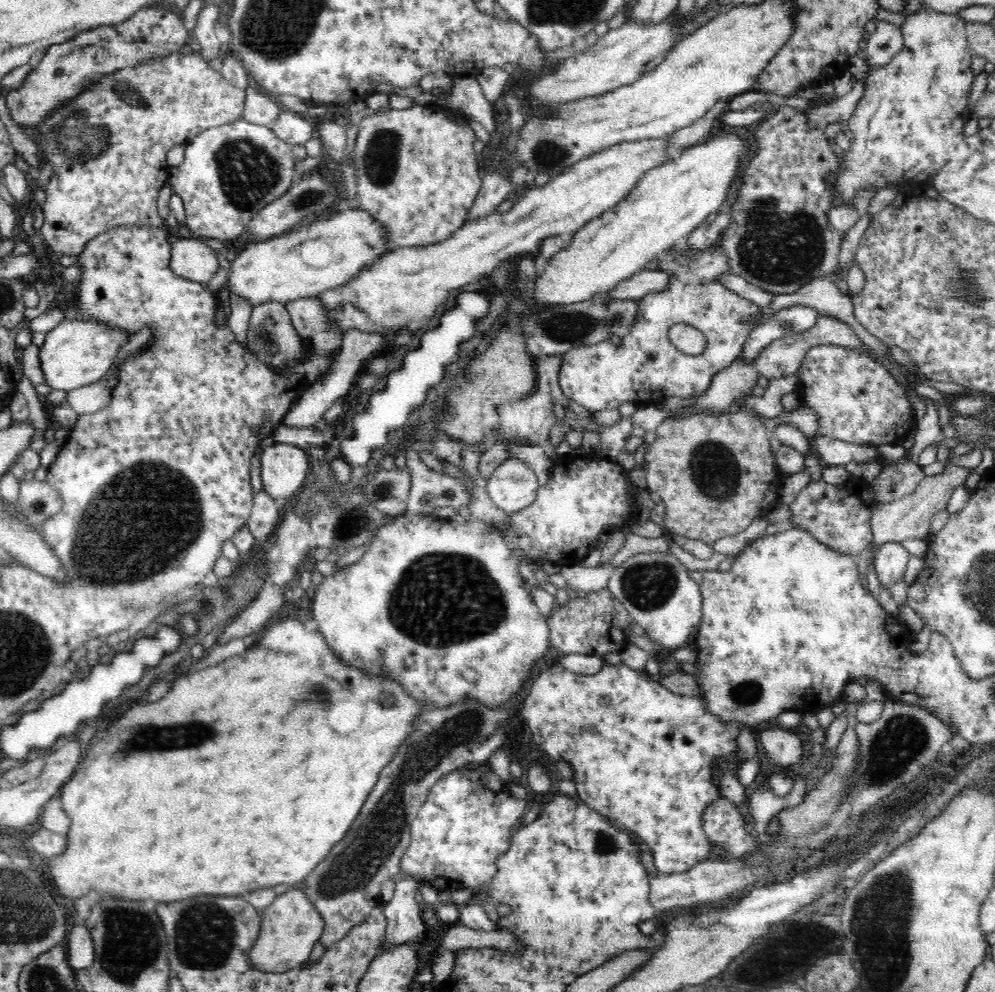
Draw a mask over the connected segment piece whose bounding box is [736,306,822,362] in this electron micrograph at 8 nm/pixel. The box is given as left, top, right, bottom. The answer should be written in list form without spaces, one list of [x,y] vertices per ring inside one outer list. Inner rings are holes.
[[[792,306],[782,312],[774,313],[765,323],[755,327],[742,346],[742,354],[736,356],[736,360],[751,361],[756,360],[757,356],[775,340],[792,336],[809,328],[818,322],[821,312],[810,306]]]

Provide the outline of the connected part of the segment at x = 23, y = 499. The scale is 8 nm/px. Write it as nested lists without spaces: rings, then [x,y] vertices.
[[[32,479],[19,481],[20,511],[28,516],[32,526],[41,526],[46,520],[62,511],[62,495],[48,482]]]

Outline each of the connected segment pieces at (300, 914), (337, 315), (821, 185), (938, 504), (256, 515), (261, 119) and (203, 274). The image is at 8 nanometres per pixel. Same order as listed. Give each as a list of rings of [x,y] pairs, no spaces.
[[[288,887],[288,892],[278,895],[274,902],[260,913],[260,934],[252,944],[252,950],[248,950],[245,955],[248,965],[265,973],[283,973],[305,963],[316,942],[320,940],[320,934],[324,932],[324,921],[316,912],[312,901],[308,901],[308,897],[304,896],[304,891],[298,887]]]
[[[671,135],[658,139],[640,139],[634,142],[622,142],[595,152],[570,166],[566,171],[552,177],[541,187],[532,187],[524,192],[520,201],[505,213],[494,212],[488,216],[477,218],[472,222],[464,223],[457,231],[442,242],[415,247],[391,247],[378,261],[362,270],[346,284],[332,287],[320,294],[323,305],[331,312],[332,319],[339,326],[340,332],[358,330],[362,332],[378,333],[396,328],[415,328],[421,323],[437,319],[438,312],[444,308],[448,296],[454,298],[463,292],[466,284],[482,284],[490,278],[500,262],[514,254],[522,252],[538,252],[542,241],[550,236],[563,236],[584,226],[603,212],[611,210],[620,201],[631,193],[634,185],[648,170],[666,164],[672,154],[667,150],[667,142]]]
[[[788,106],[788,116],[784,114],[784,108],[778,108],[780,112],[776,116],[764,119],[764,124],[758,124],[758,130],[754,132],[756,136],[756,154],[752,160],[748,160],[748,166],[742,170],[742,180],[738,186],[738,198],[734,204],[734,224],[722,232],[722,250],[730,258],[730,272],[740,275],[754,286],[760,287],[772,294],[792,294],[806,286],[809,282],[820,277],[826,277],[829,273],[834,272],[838,266],[838,256],[840,256],[840,246],[842,233],[836,230],[828,220],[827,214],[835,199],[835,178],[839,171],[839,158],[832,151],[830,144],[826,142],[824,130],[811,126],[807,122],[807,115],[798,112],[796,108]]]
[[[949,462],[945,465],[945,469],[940,474],[925,476],[918,488],[908,496],[894,502],[882,503],[872,514],[872,533],[873,542],[862,553],[854,556],[854,561],[858,565],[859,576],[868,574],[868,566],[870,566],[870,558],[872,554],[876,554],[876,550],[882,544],[888,542],[902,542],[908,539],[923,539],[925,534],[931,531],[931,519],[935,513],[944,512],[951,494],[956,490],[959,484],[964,483],[966,478],[972,473],[972,469],[956,466]]]
[[[260,489],[254,495],[251,515],[246,524],[255,537],[257,544],[266,544],[266,540],[273,533],[274,526],[278,524],[281,507],[282,503],[268,496],[264,489]]]
[[[248,86],[245,89],[245,110],[242,117],[258,125],[271,126],[285,108],[276,103],[274,96],[260,94],[258,88]]]
[[[182,235],[171,243],[171,269],[180,278],[209,282],[221,273],[216,252],[195,236]]]

